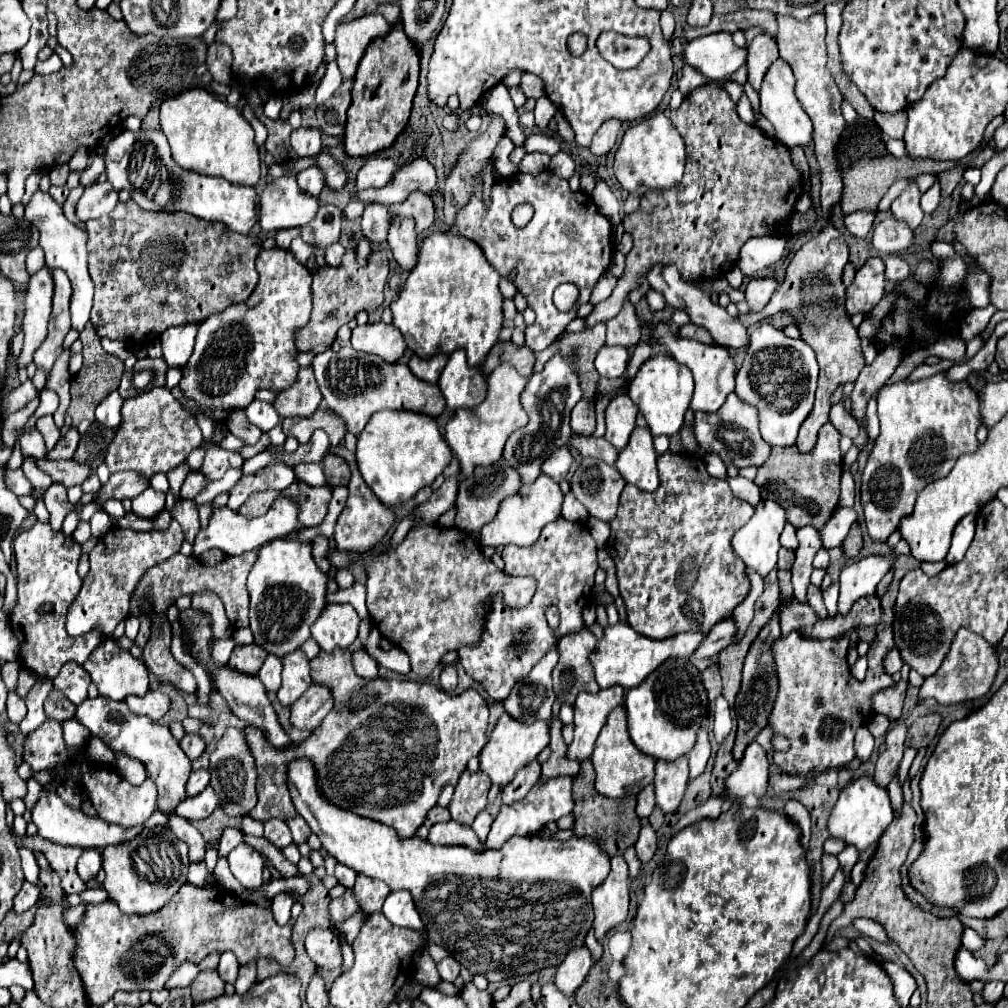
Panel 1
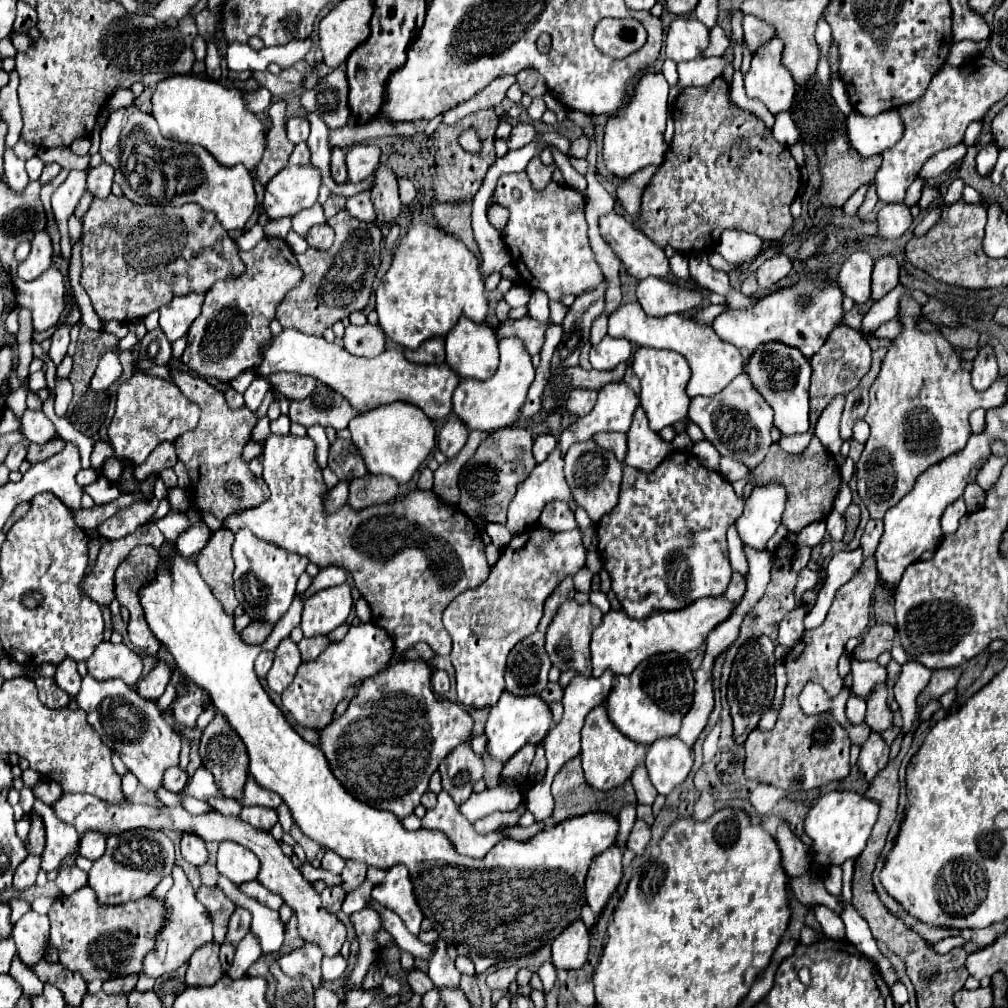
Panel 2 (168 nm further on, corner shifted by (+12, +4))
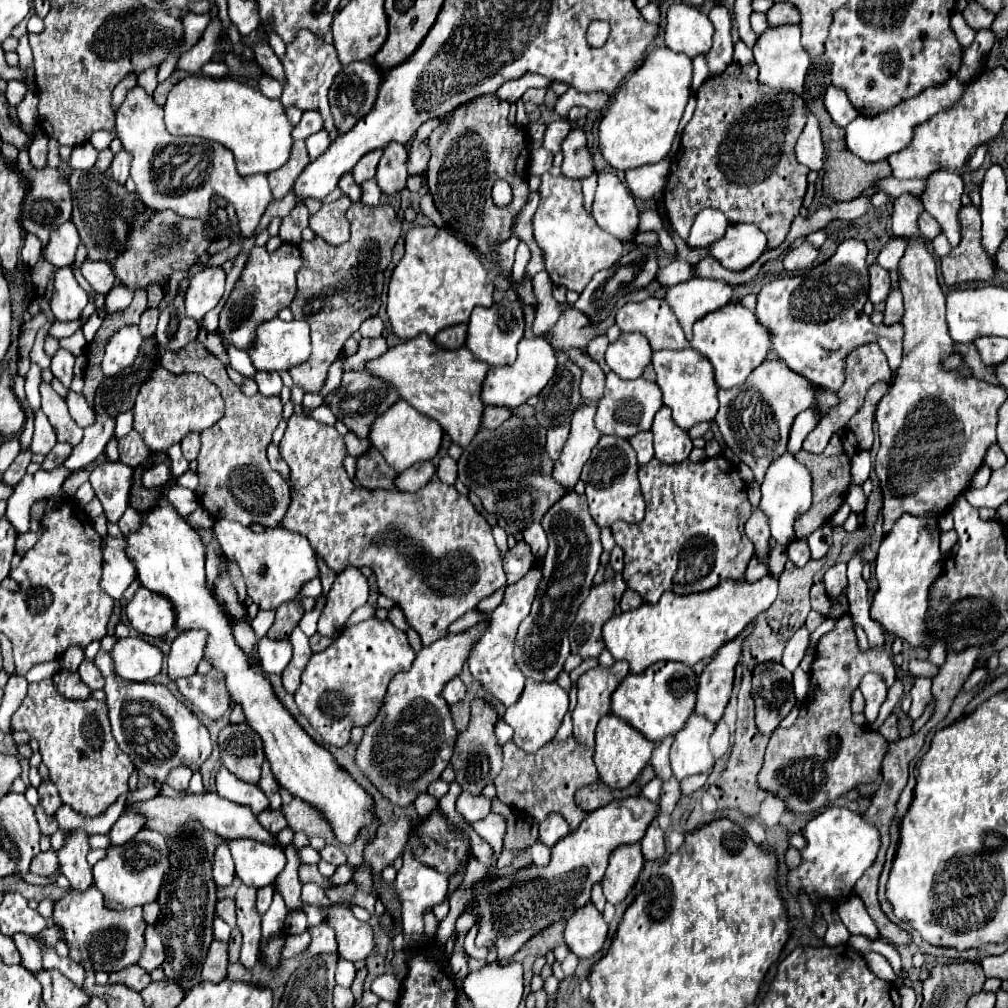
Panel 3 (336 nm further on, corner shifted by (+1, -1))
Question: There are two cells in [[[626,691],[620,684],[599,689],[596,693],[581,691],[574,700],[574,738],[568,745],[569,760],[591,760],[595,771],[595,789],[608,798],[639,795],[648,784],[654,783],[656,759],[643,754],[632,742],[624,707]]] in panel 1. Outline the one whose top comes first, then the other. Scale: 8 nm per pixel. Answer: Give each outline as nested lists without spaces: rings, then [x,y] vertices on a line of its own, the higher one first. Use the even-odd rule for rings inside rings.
[[[620,684],[599,689],[596,693],[581,691],[574,700],[574,738],[568,745],[569,760],[591,759],[597,737],[616,706],[624,705],[626,691]]]
[[[624,705],[616,706],[607,718],[605,726],[597,737],[591,756],[595,771],[595,789],[608,798],[623,798],[639,795],[648,784],[654,783],[656,759],[643,754],[632,742],[627,724],[627,712]]]

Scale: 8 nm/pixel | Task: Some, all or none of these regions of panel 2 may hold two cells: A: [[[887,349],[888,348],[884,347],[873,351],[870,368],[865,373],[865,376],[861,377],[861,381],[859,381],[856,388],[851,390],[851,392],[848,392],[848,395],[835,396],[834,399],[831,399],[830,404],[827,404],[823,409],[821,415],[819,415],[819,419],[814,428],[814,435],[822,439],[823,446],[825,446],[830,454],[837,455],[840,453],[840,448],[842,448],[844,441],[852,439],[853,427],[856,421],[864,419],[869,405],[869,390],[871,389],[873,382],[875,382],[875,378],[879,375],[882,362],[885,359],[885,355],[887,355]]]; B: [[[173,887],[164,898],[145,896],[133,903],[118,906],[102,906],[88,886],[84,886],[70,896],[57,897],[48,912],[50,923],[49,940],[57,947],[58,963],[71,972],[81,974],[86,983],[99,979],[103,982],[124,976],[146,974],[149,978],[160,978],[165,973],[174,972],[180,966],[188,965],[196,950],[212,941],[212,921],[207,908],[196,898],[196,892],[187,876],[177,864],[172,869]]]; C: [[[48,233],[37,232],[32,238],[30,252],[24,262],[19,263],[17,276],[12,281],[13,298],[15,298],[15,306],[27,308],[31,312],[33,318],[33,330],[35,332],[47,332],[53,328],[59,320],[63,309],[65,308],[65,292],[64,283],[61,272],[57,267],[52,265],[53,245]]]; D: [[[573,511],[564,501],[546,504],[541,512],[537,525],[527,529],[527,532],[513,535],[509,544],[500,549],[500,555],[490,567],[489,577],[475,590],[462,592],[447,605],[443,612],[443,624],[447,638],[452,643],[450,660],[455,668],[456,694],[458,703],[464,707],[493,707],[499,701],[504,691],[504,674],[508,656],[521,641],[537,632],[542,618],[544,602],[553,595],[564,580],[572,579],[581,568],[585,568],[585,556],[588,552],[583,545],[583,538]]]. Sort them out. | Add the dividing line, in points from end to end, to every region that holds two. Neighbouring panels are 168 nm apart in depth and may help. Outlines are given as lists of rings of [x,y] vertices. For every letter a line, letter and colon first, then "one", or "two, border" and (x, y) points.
A: two, border (846, 395), (839, 420), (839, 437), (843, 441)
B: two, border (165, 898), (170, 920), (156, 938), (155, 947), (144, 958), (142, 973)
C: two, border (52, 265), (34, 279), (25, 280), (18, 277)
D: two, border (538, 524), (543, 523), (554, 531), (577, 527)

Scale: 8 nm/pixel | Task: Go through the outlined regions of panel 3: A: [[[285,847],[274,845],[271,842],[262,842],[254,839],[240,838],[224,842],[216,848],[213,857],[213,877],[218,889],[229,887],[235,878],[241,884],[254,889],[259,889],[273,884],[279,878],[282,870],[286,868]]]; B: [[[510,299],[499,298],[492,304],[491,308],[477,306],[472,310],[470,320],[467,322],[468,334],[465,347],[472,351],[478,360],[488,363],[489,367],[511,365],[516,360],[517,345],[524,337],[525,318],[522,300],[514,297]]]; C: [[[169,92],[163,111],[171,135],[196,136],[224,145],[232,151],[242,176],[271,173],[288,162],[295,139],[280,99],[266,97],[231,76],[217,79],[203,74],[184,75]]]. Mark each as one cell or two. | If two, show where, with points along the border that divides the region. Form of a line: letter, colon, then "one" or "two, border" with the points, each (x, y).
A: two, border (227, 843), (233, 860), (237, 877)
B: one
C: one

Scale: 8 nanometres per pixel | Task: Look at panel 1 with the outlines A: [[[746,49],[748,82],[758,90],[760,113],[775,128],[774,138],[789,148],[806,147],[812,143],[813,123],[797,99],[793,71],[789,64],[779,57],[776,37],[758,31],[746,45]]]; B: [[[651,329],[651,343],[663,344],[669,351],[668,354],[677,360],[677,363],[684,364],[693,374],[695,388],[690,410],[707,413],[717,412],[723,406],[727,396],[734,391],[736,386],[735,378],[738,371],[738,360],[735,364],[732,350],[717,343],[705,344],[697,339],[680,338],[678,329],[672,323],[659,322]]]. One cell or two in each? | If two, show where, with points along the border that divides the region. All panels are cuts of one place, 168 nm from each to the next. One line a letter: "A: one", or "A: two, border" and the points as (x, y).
A: two, border (779, 57), (766, 70), (759, 90)
B: one

